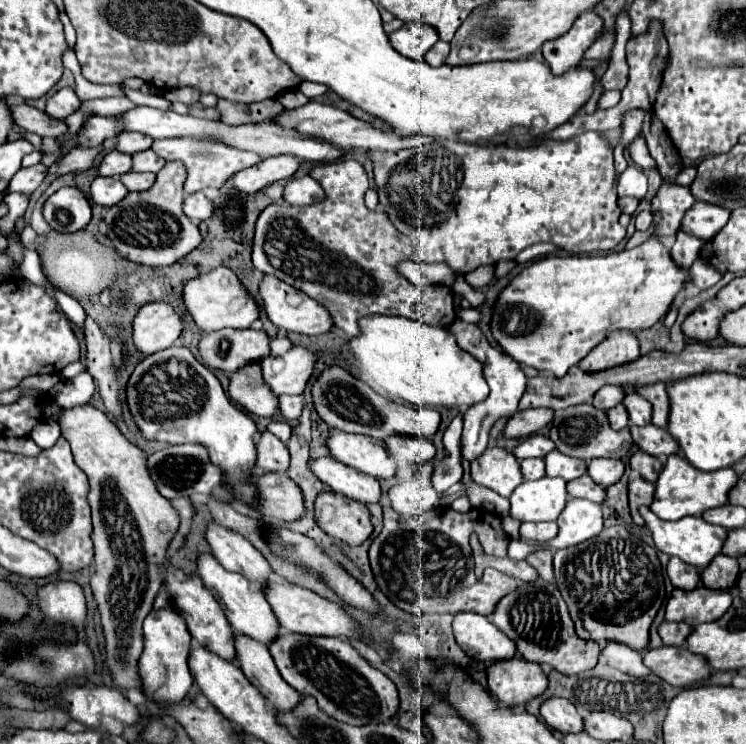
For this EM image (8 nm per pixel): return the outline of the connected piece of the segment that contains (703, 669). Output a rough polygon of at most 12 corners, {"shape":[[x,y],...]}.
{"shape":[[684,646],[652,648],[644,664],[678,688],[712,676],[708,662]]}

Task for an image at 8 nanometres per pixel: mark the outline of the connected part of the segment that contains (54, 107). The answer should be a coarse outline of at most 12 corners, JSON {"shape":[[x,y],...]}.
{"shape":[[62,88],[48,98],[46,114],[66,118],[76,112],[76,92]]}

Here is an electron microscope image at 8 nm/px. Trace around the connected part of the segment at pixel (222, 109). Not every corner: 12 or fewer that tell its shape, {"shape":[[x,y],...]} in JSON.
{"shape":[[276,98],[258,104],[218,100],[220,122],[260,124],[284,112]]}

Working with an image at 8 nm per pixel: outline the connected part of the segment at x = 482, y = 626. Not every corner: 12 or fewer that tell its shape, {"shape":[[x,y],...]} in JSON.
{"shape":[[454,616],[466,656],[492,664],[516,654],[516,642],[486,616]]}

